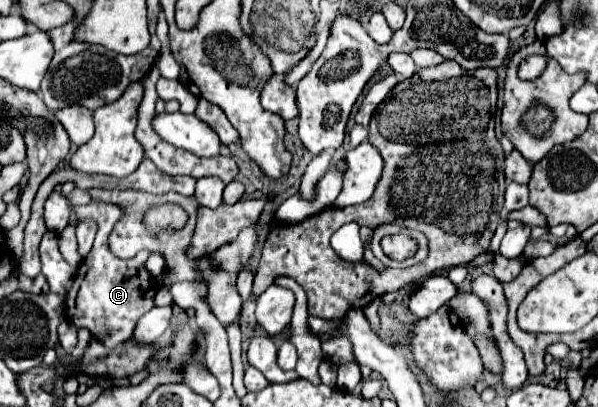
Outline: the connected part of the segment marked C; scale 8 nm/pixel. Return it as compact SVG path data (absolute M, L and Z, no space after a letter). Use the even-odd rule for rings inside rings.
M93 200L87 205L75 206L74 217L76 219L77 215L79 218L95 218L99 222L99 228L89 256L83 260L83 266L87 270L81 278L81 284L79 284L79 290L73 302L75 306L67 308L67 312L69 312L71 322L77 328L87 328L95 338L105 342L105 346L113 348L119 342L125 342L127 338L131 338L137 320L153 308L153 302L141 296L141 286L135 280L139 270L147 262L147 254L137 254L135 258L129 258L129 260L121 260L113 256L109 248L109 234L113 232L115 224L123 218L123 212L119 206Z

